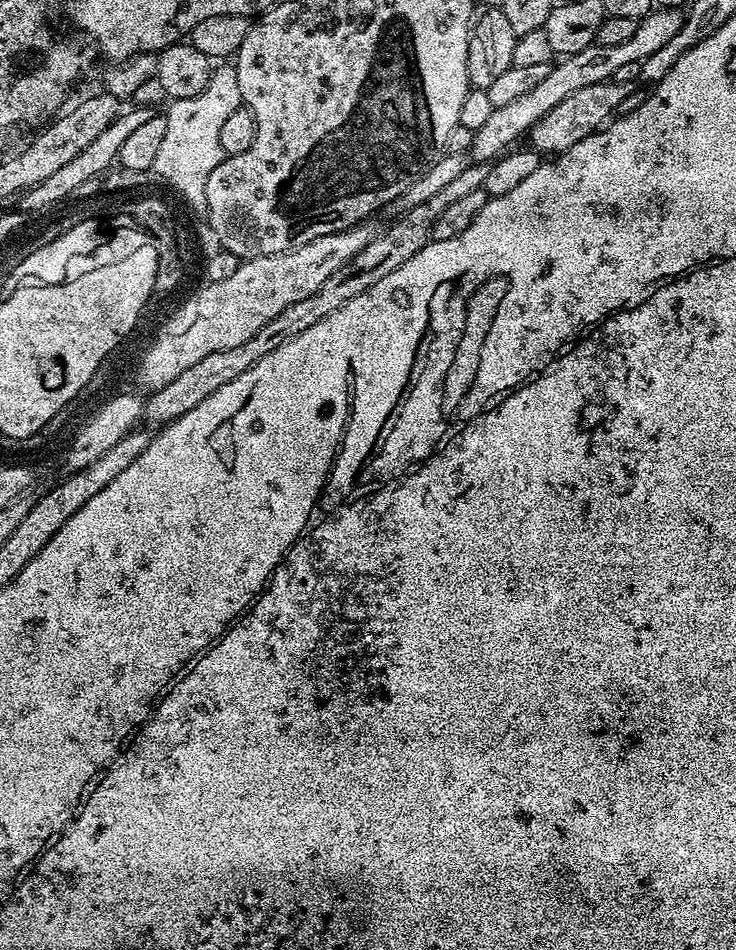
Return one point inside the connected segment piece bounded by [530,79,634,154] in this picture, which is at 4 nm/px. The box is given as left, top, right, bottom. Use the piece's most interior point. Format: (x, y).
(588, 110)

